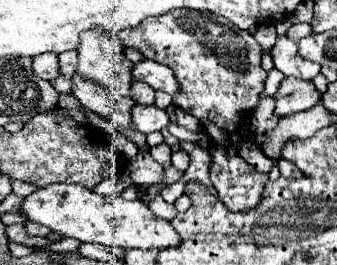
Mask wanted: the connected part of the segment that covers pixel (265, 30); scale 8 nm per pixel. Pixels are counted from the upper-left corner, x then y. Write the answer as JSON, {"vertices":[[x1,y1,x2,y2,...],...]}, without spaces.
{"vertices":[[274,24,260,25,254,37,263,51,270,49,276,43,277,38]]}

